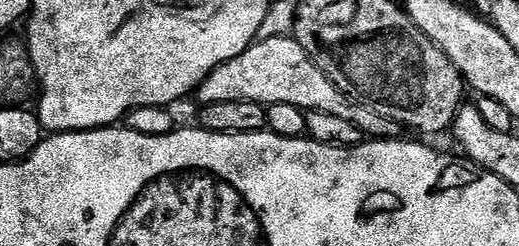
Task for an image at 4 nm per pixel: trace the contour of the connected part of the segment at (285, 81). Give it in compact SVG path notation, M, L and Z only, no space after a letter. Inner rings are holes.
M291 35L256 40L244 53L237 55L237 59L221 63L221 67L217 67L200 83L197 97L200 97L203 105L230 101L252 101L264 107L277 103L293 103L293 107L304 111L325 111L329 115L338 115L340 119L353 123L353 127L361 127L363 134L371 139L395 139L401 133L401 126L397 122L377 115L377 111L369 111L369 107L342 93L311 62L311 56Z

